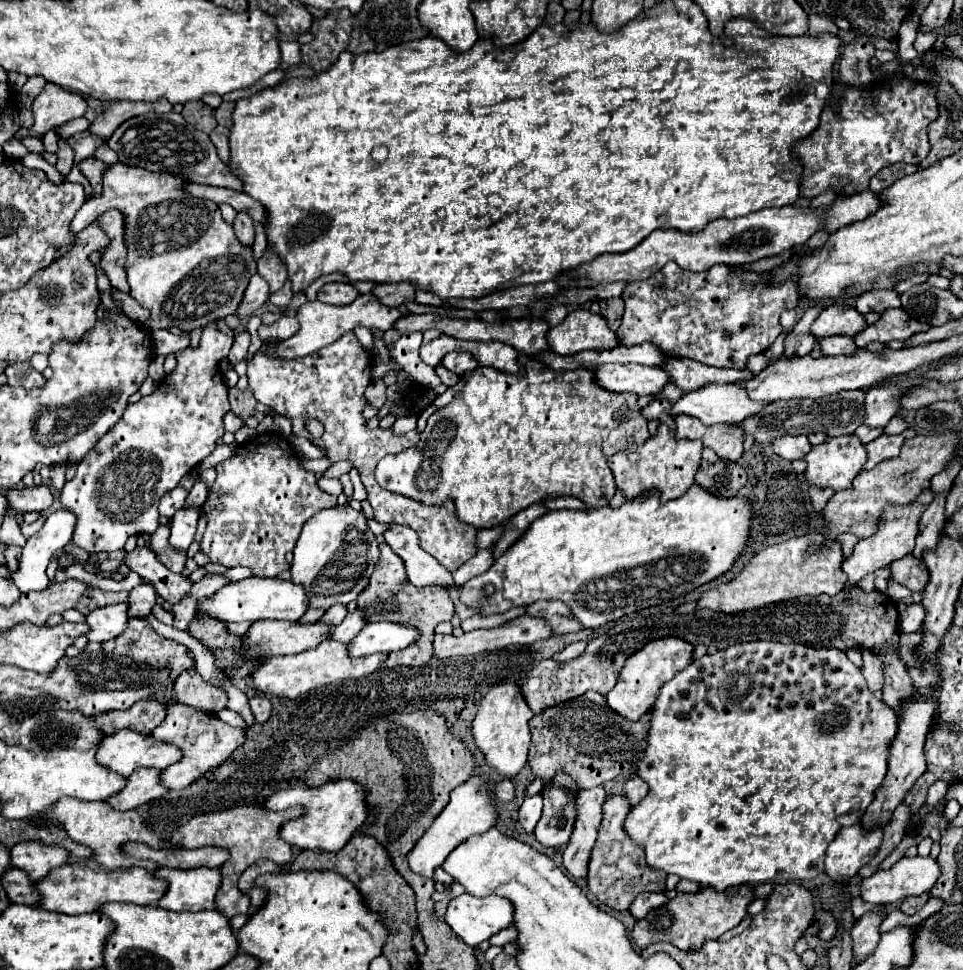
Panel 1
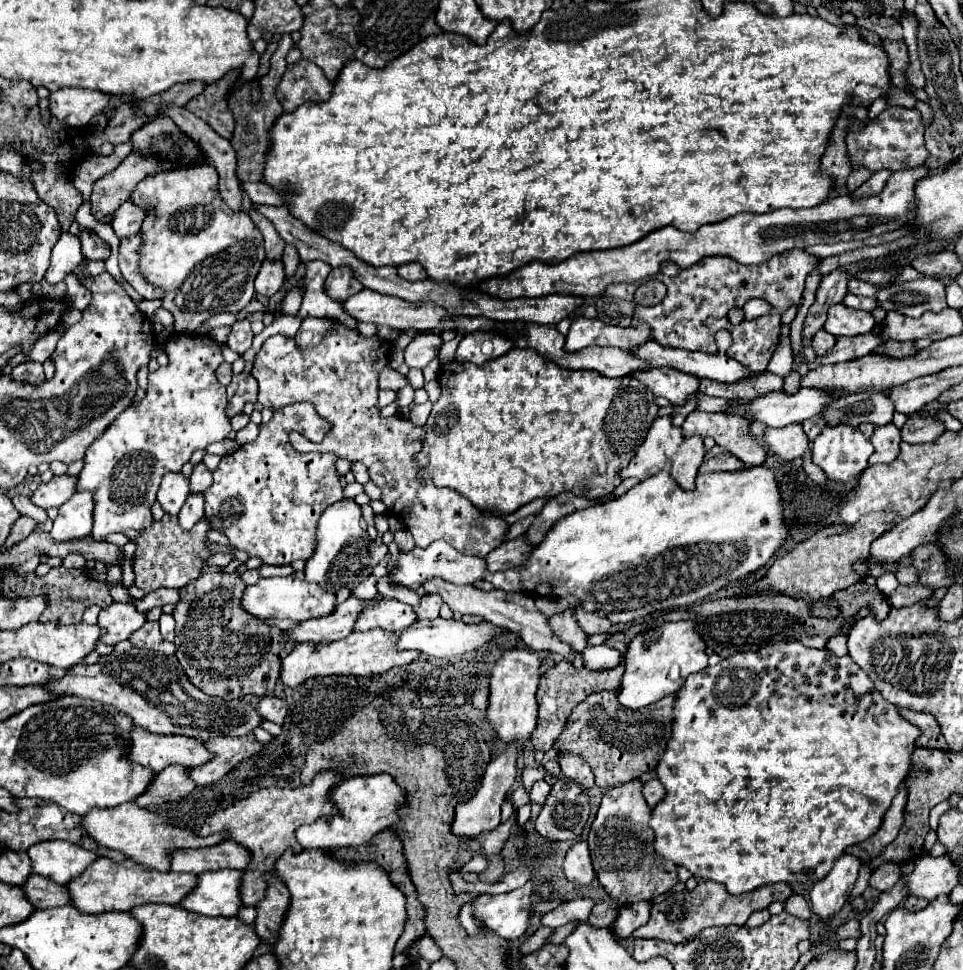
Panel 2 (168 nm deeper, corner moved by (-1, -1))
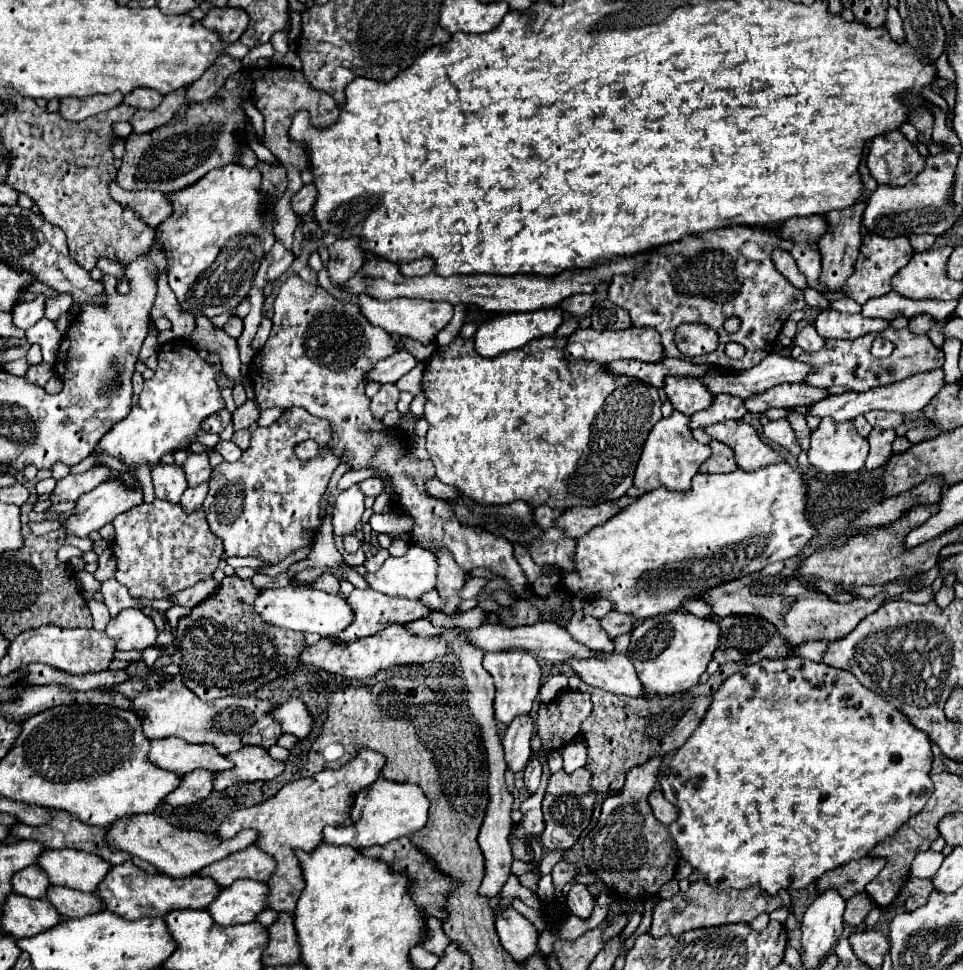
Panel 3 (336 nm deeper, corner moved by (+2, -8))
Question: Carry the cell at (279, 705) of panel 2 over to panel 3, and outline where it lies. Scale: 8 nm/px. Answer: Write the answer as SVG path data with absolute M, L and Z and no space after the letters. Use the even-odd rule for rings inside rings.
M290 699L288 703L274 707L272 717L280 723L284 733L292 733L298 739L304 739L312 729L312 717L304 703L298 699Z

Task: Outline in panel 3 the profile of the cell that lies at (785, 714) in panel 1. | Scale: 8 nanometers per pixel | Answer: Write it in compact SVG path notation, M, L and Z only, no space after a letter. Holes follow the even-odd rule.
M786 657L762 659L754 665L746 665L742 671L730 675L716 693L712 693L712 703L704 719L690 739L674 753L668 769L664 769L664 775L660 777L660 787L664 797L678 807L678 819L668 825L678 855L688 861L694 871L712 885L712 889L720 893L726 889L748 889L758 885L764 893L776 895L780 889L806 889L826 871L848 861L862 859L874 849L878 841L882 841L886 835L892 835L900 825L916 815L932 795L932 781L928 775L930 765L932 749L928 735L910 725L908 719L882 697L860 685L852 673L802 657Z

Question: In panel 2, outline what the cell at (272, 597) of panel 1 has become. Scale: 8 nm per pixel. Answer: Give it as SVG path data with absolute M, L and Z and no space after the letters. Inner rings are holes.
M293 576L287 578L261 578L257 584L247 586L243 594L243 608L257 618L277 618L277 620L295 620L295 622L305 622L311 618L323 618L331 612L335 612L337 602L335 594L325 590L323 586L315 586L313 582L299 580Z

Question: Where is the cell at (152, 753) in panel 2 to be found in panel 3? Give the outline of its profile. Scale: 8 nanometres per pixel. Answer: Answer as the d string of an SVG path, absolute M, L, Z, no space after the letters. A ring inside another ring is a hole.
M178 737L152 741L148 759L156 767L174 771L178 775L190 773L194 769L208 769L214 773L232 769L232 763L224 755L220 755L212 745L192 745Z

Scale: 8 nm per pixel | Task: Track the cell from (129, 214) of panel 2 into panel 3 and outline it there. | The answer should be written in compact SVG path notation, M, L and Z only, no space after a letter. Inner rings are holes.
M110 183L110 195L118 197L118 203L126 209L132 209L140 221L150 227L156 227L168 213L172 213L172 205L168 205L168 195L160 191L134 191L128 193L120 189L116 183ZM126 197L126 201L124 201Z

